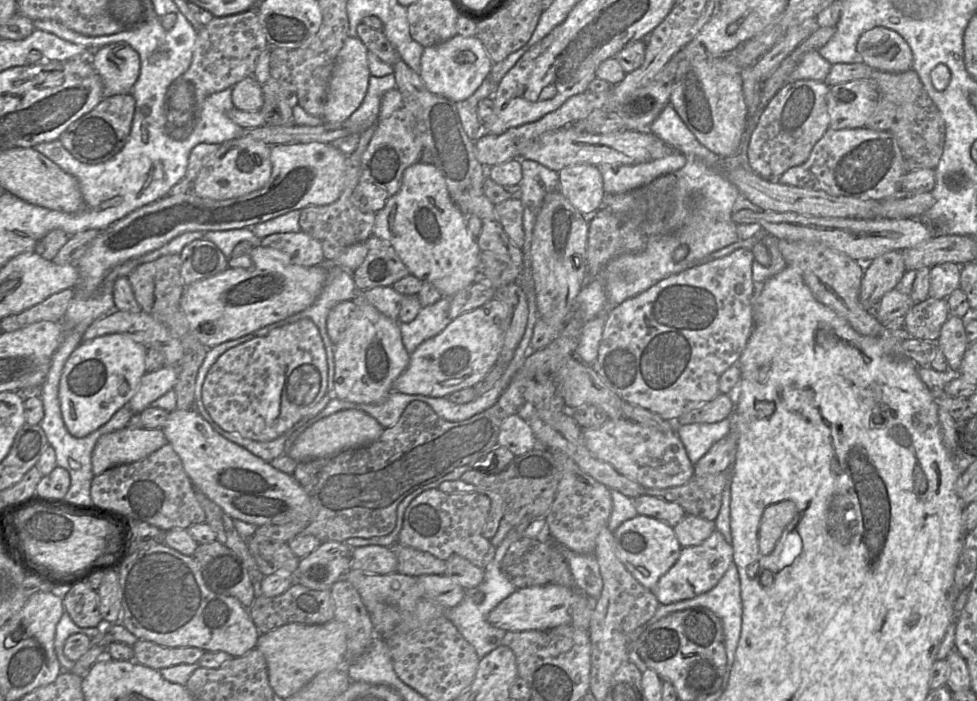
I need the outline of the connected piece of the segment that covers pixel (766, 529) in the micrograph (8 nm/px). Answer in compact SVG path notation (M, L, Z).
M790 500L769 505L764 510L758 531L761 553L770 553L780 539L785 527L795 516L795 504Z

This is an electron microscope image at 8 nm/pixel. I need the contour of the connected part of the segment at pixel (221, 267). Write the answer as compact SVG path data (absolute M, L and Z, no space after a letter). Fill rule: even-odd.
M197 239L180 253L181 279L185 286L213 277L228 268L228 258L212 242Z

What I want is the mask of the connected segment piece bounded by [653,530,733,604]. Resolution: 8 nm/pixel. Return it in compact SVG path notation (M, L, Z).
M714 530L701 544L681 548L677 561L659 579L653 593L660 604L670 604L692 599L716 586L732 561L732 546L718 530Z

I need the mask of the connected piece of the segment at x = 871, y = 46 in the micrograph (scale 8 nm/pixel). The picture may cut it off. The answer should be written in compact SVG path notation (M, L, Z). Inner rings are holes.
M885 27L864 32L856 49L862 62L875 71L899 73L911 69L913 54L909 45L897 32Z

